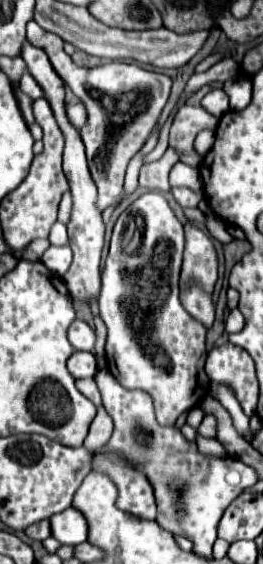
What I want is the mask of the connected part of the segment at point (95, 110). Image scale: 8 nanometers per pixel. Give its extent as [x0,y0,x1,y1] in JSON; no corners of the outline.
[28,20,172,212]

